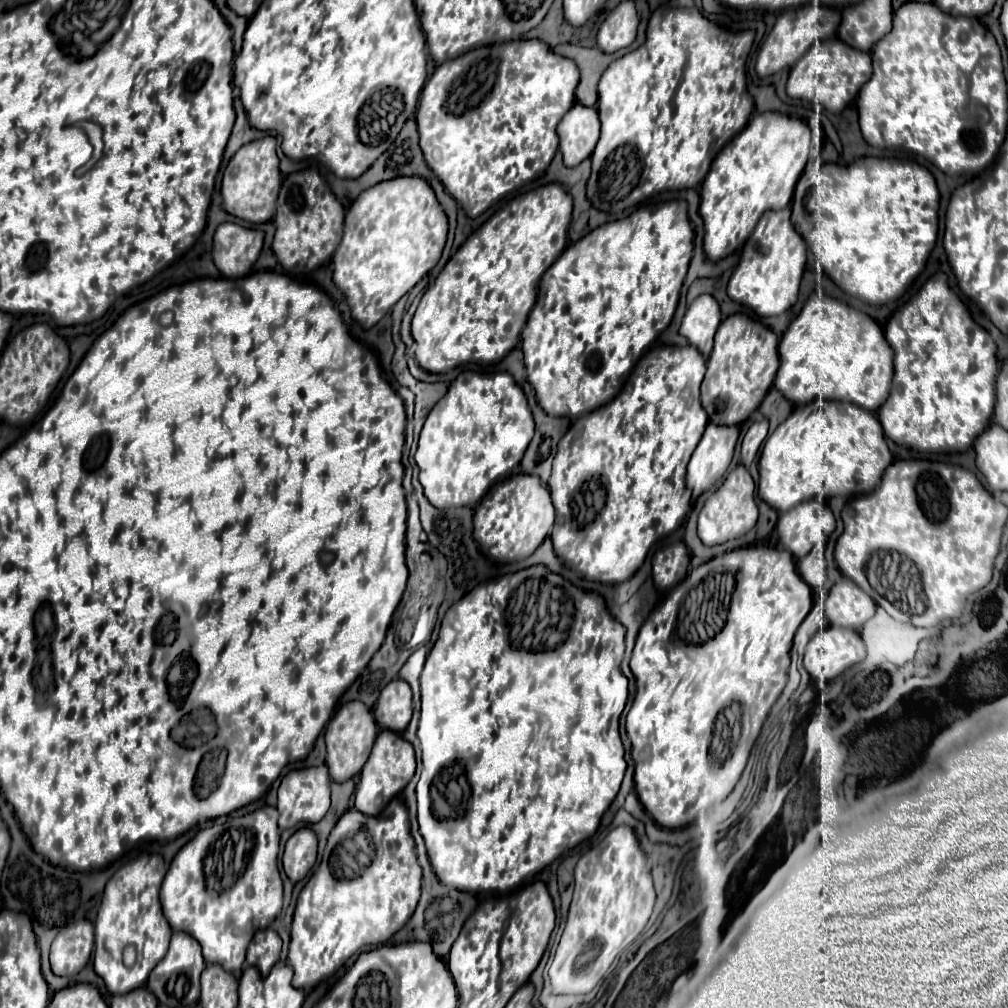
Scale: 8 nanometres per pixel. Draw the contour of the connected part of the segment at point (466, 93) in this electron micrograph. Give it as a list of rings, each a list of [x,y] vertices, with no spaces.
[[[528,39],[528,41],[506,41],[506,43],[496,43],[488,47],[478,47],[470,53],[464,53],[462,57],[456,57],[454,61],[446,61],[436,71],[432,77],[426,81],[426,89],[420,93],[420,103],[416,111],[416,123],[418,123],[418,133],[420,133],[420,147],[424,153],[426,163],[434,169],[438,179],[444,183],[446,191],[464,207],[468,217],[478,217],[482,211],[486,211],[494,201],[504,197],[506,193],[512,193],[514,189],[522,187],[524,183],[532,181],[534,177],[542,175],[546,167],[550,165],[556,149],[558,149],[558,135],[556,135],[556,125],[562,119],[562,115],[576,103],[574,89],[578,85],[578,67],[574,61],[556,55],[546,43],[538,39]]]

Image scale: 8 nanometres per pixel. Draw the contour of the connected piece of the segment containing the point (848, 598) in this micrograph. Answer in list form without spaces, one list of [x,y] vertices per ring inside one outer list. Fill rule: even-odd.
[[[842,577],[838,583],[834,583],[826,597],[826,617],[832,625],[838,627],[860,631],[862,625],[874,615],[874,611],[874,599],[858,589],[858,585],[854,585],[854,581],[848,577]]]

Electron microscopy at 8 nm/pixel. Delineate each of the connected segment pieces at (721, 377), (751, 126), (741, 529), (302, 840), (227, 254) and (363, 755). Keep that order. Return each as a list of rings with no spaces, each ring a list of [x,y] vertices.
[[[734,313],[722,321],[714,337],[714,349],[702,381],[702,407],[716,425],[740,425],[760,405],[778,371],[778,335],[750,319]]]
[[[764,113],[764,115],[754,115],[748,121],[748,127],[734,137],[734,141],[726,143],[726,149],[718,153],[714,159],[714,165],[710,167],[710,173],[706,175],[706,181],[702,181],[700,195],[700,215],[704,219],[704,251],[710,261],[718,261],[732,251],[740,249],[744,241],[750,237],[756,221],[766,209],[782,209],[790,203],[794,185],[808,161],[812,147],[812,133],[808,125],[796,117],[780,115],[780,113]]]
[[[736,465],[724,477],[724,481],[710,491],[704,507],[698,513],[698,535],[704,545],[724,543],[728,539],[740,537],[754,527],[758,519],[758,507],[754,503],[754,481],[744,465]]]
[[[308,827],[298,829],[286,841],[282,865],[284,865],[284,871],[286,871],[286,875],[290,877],[292,883],[304,879],[308,875],[308,871],[314,867],[316,847],[318,847],[316,833],[312,829],[308,829]]]
[[[222,223],[214,235],[214,265],[228,279],[244,277],[258,259],[262,243],[264,233],[260,229],[248,229],[238,223]]]
[[[348,701],[344,703],[336,715],[330,719],[330,723],[326,725],[326,765],[330,771],[330,777],[338,783],[354,777],[356,773],[360,773],[360,769],[364,767],[372,743],[378,735],[378,727],[376,721],[372,717],[372,711],[366,709],[366,705],[362,705],[362,701]]]

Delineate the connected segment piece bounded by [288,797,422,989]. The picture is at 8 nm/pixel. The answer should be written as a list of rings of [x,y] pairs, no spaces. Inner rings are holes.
[[[398,797],[392,799],[378,817],[364,815],[358,809],[348,809],[328,837],[326,857],[322,863],[328,863],[330,869],[328,865],[320,865],[308,879],[298,897],[292,921],[288,953],[288,961],[294,969],[292,985],[304,989],[330,977],[360,947],[388,941],[414,913],[420,899],[422,869],[416,859],[404,801]],[[364,823],[372,823],[374,837],[368,833]],[[346,841],[350,841],[350,847],[340,851],[340,845],[346,845]]]

